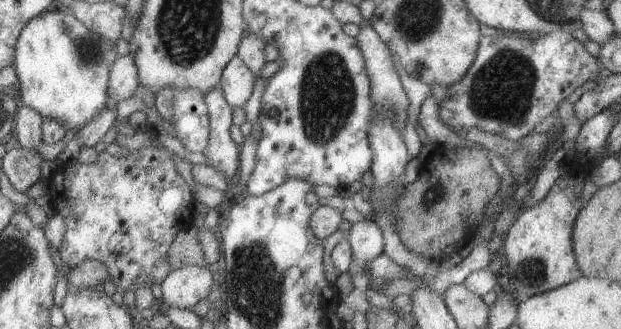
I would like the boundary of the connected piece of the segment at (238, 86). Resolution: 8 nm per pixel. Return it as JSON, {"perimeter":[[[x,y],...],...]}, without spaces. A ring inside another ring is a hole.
{"perimeter":[[[234,56],[224,66],[218,87],[229,106],[244,107],[255,79],[246,64],[238,56]]]}

